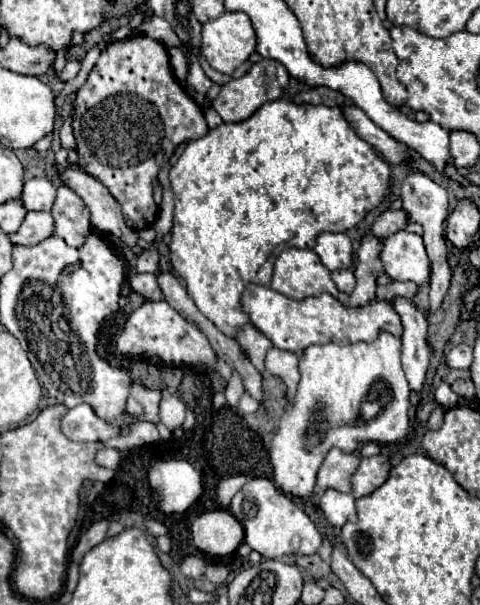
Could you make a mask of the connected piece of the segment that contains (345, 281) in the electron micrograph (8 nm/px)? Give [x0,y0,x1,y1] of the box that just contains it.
[332,268,356,294]

